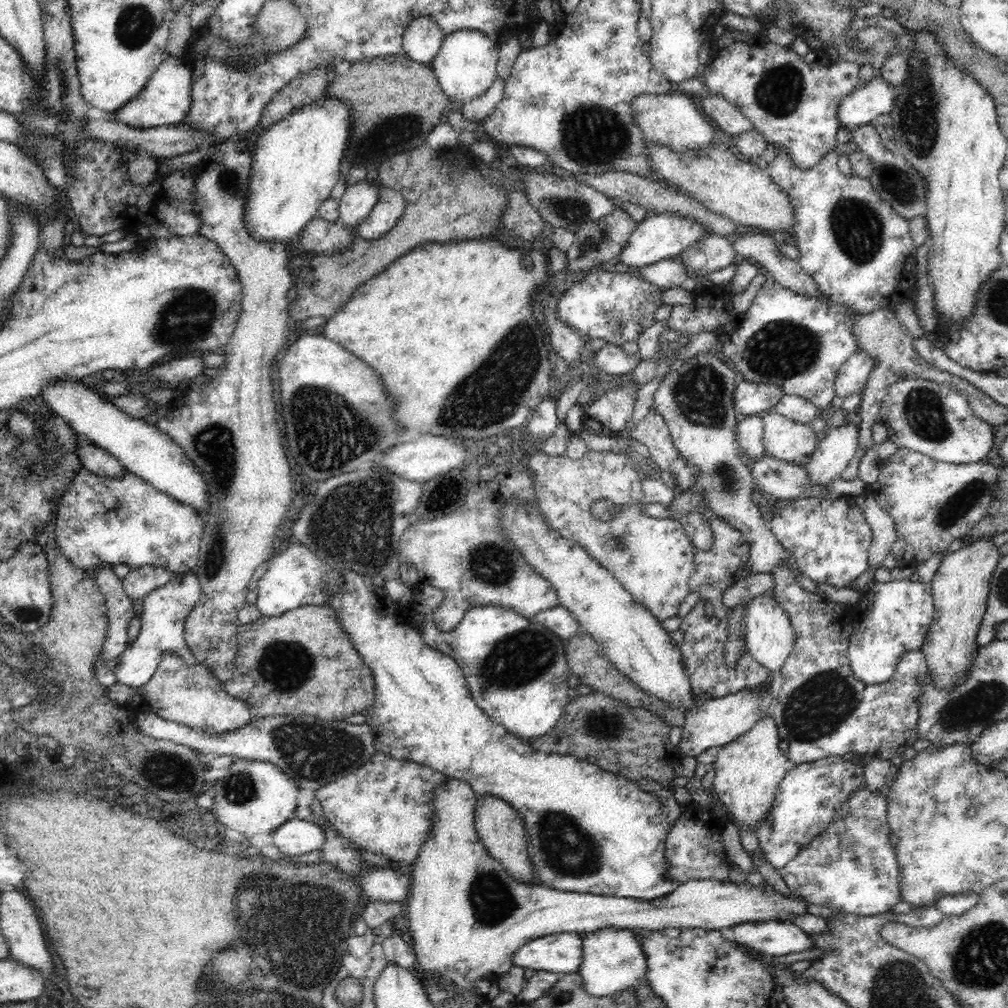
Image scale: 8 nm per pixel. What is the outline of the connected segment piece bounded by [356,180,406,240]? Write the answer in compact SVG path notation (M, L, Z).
M379 180L378 187L380 198L374 210L356 229L356 234L366 240L376 240L390 232L402 218L406 208L406 199L398 191L381 184Z

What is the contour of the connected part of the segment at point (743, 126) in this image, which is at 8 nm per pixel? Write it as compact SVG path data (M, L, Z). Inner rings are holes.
M722 95L701 96L702 110L714 119L714 122L730 137L746 131L756 129L751 120L744 113L738 111L738 107Z

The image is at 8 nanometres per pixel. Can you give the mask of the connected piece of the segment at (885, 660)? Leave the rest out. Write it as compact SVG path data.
M908 578L898 580L880 580L869 588L868 592L862 594L856 607L859 609L859 623L848 642L848 665L863 683L880 684L890 680L896 668L899 666L900 658L904 652L920 650L926 634L934 619L934 595L930 588L931 583L924 583L921 580L912 581Z

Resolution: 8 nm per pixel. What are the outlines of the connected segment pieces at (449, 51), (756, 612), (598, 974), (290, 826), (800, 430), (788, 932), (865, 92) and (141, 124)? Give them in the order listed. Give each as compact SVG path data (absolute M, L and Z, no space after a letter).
M458 29L445 35L440 50L430 62L442 91L454 100L470 100L481 95L497 77L499 43L495 35L474 29Z
M766 591L754 597L743 610L743 619L746 626L745 646L748 654L752 655L762 666L768 668L770 672L780 671L793 651L796 637L790 617L782 605L774 599L773 591Z
M603 928L589 932L582 940L582 964L578 973L584 979L584 989L601 997L640 984L646 976L646 955L640 938L642 932L628 928Z
M293 818L272 833L271 844L277 846L282 854L288 857L308 854L312 850L322 848L324 831L312 820L307 822Z
M774 409L762 414L765 454L792 464L805 466L817 449L817 432L807 424L781 416Z
M790 921L746 922L732 927L734 943L752 947L773 957L814 948L813 933L804 932Z
M877 75L869 82L863 83L848 96L842 98L838 106L840 125L856 128L876 121L880 114L890 113L898 89L886 79Z
M167 55L160 67L150 76L142 92L124 104L116 114L120 123L138 128L177 125L184 120L192 104L192 70L182 63L181 58Z

